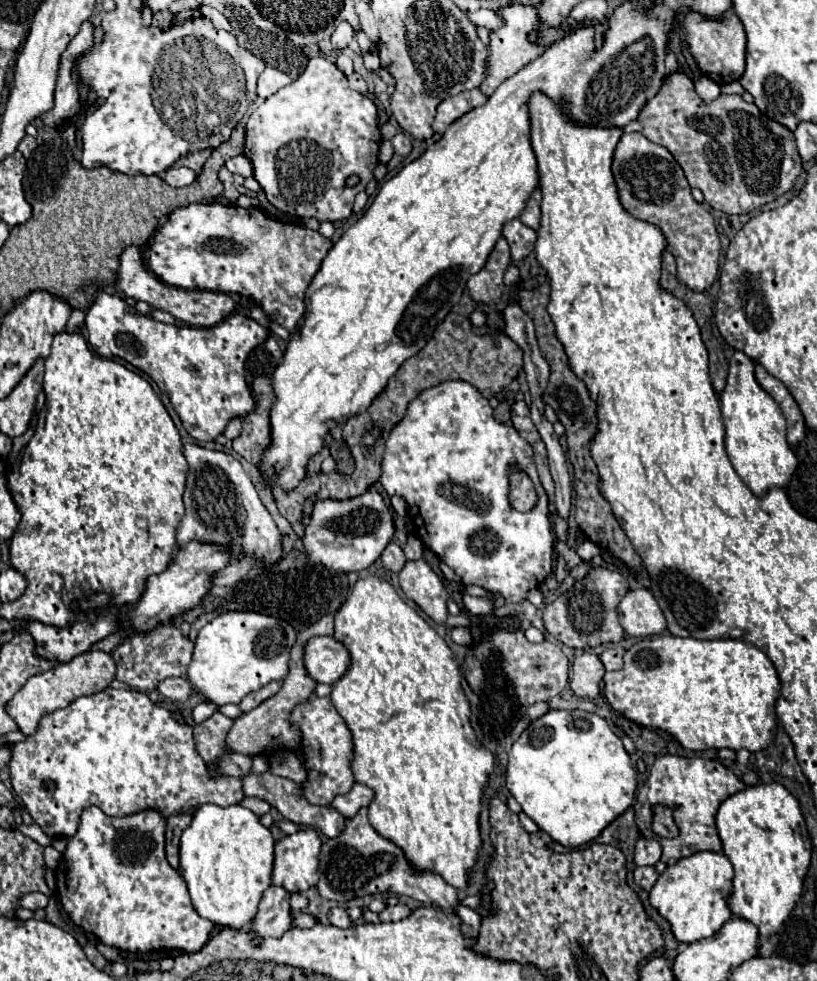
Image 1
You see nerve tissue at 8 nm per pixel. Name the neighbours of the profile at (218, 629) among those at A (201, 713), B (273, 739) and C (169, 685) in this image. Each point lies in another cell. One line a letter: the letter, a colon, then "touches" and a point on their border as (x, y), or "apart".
A: touches (212, 703)
B: touches (288, 657)
C: touches (189, 684)

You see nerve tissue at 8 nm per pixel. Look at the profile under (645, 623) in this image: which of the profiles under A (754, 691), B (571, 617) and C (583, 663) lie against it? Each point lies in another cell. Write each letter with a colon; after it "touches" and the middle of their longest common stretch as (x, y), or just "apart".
A: touches (653, 636)
B: touches (618, 613)
C: apart

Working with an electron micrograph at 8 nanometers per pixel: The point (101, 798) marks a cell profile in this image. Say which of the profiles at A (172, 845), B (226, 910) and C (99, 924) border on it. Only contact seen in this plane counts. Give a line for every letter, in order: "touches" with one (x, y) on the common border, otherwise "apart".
A: touches (179, 812)
B: touches (216, 804)
C: touches (114, 816)

